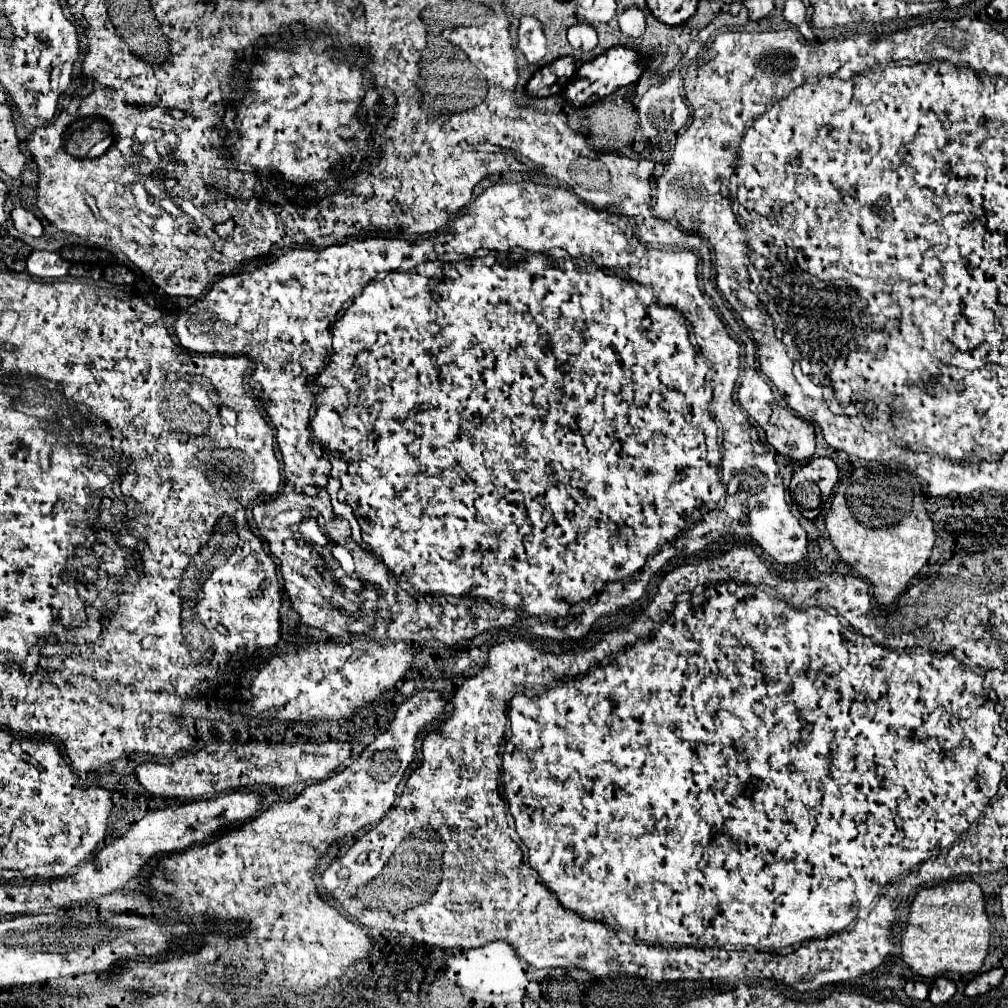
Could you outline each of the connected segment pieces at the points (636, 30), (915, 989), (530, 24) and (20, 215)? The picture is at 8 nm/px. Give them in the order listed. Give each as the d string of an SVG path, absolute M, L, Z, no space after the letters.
M628 7L620 17L618 17L620 29L630 35L630 37L640 37L644 31L644 11L640 7Z
M922 981L910 983L910 985L906 985L906 993L908 993L912 999L920 999L920 1001L924 1001L924 999L928 997L928 985L922 983Z
M522 17L518 29L518 45L528 63L538 63L546 55L546 37L536 17Z
M16 207L16 209L12 209L10 217L12 217L14 227L16 227L20 233L26 233L26 235L30 235L30 237L40 237L40 235L42 235L42 223L40 223L30 211L26 211L26 209L22 209L22 207Z

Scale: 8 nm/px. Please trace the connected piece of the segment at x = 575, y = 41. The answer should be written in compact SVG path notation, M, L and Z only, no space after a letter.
M588 23L572 25L568 29L568 41L578 51L592 51L596 47L596 43L598 43L598 39L596 39L596 27L588 25Z

